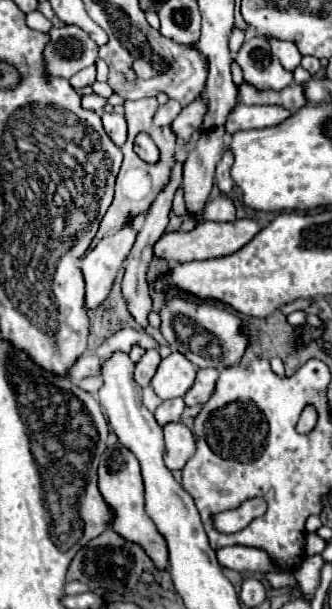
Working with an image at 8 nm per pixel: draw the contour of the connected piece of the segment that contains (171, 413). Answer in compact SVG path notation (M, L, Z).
M178 397L178 399L168 399L164 401L156 411L154 411L154 417L158 421L158 425L168 425L168 423L174 423L174 421L180 421L180 415L184 411L184 401Z

